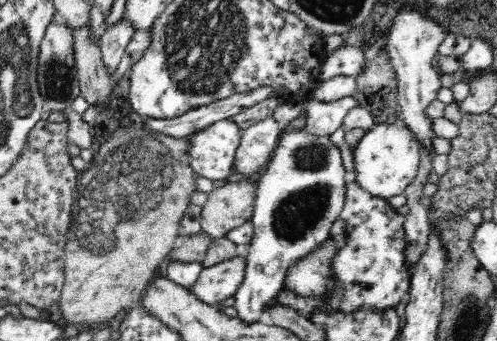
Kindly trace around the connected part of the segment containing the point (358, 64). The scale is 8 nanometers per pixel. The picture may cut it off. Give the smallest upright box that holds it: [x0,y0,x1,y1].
[319,46,366,81]

